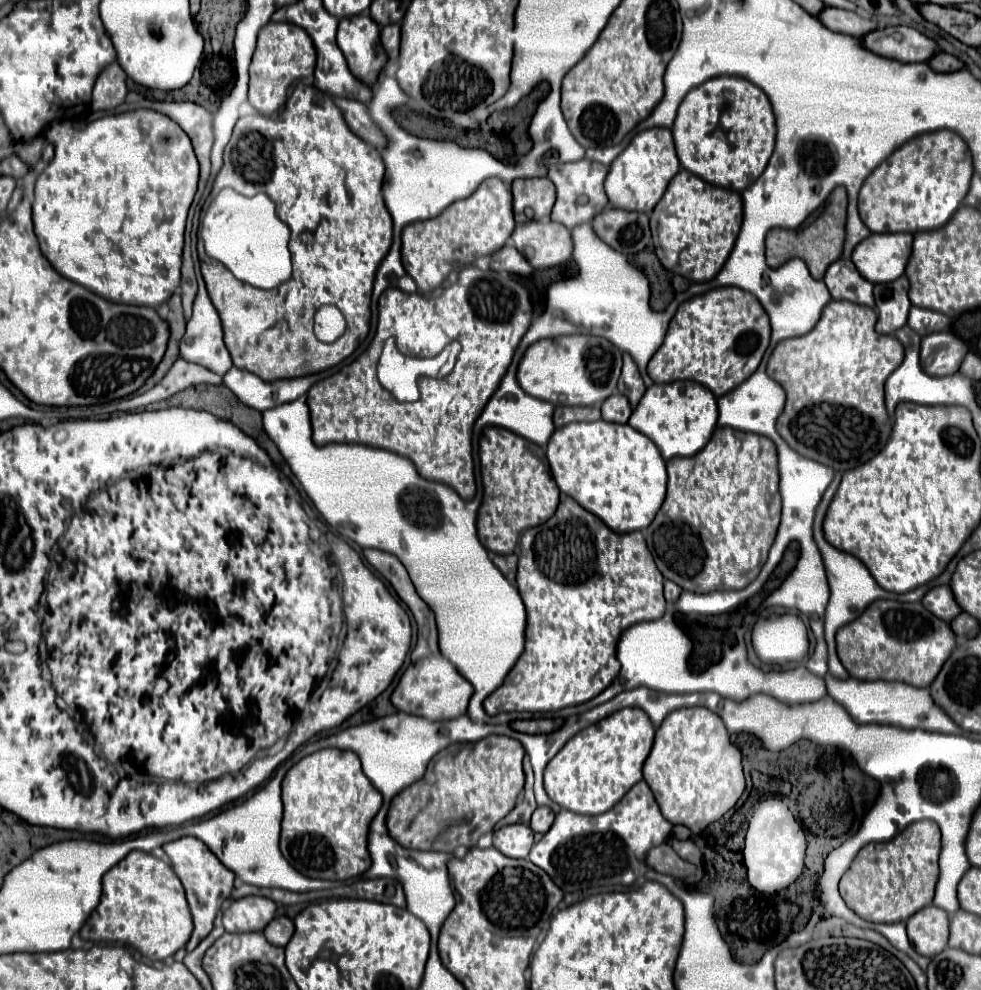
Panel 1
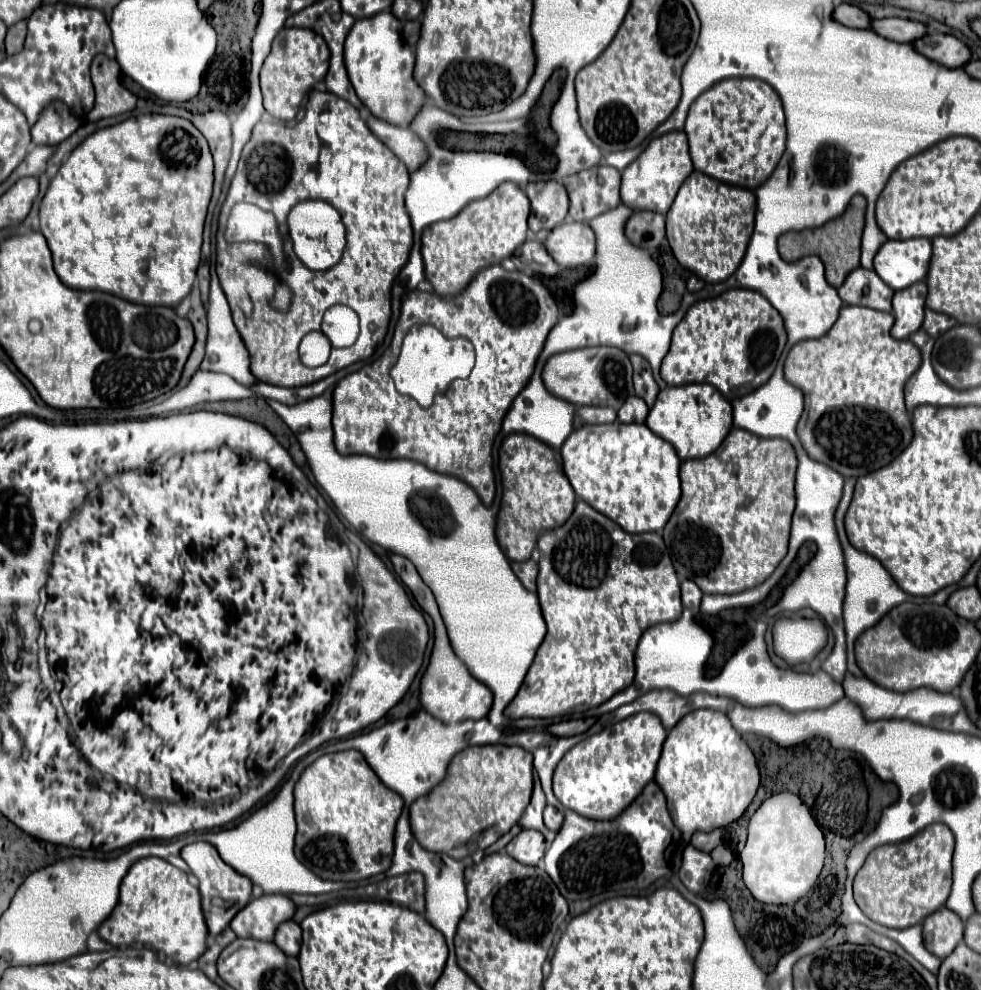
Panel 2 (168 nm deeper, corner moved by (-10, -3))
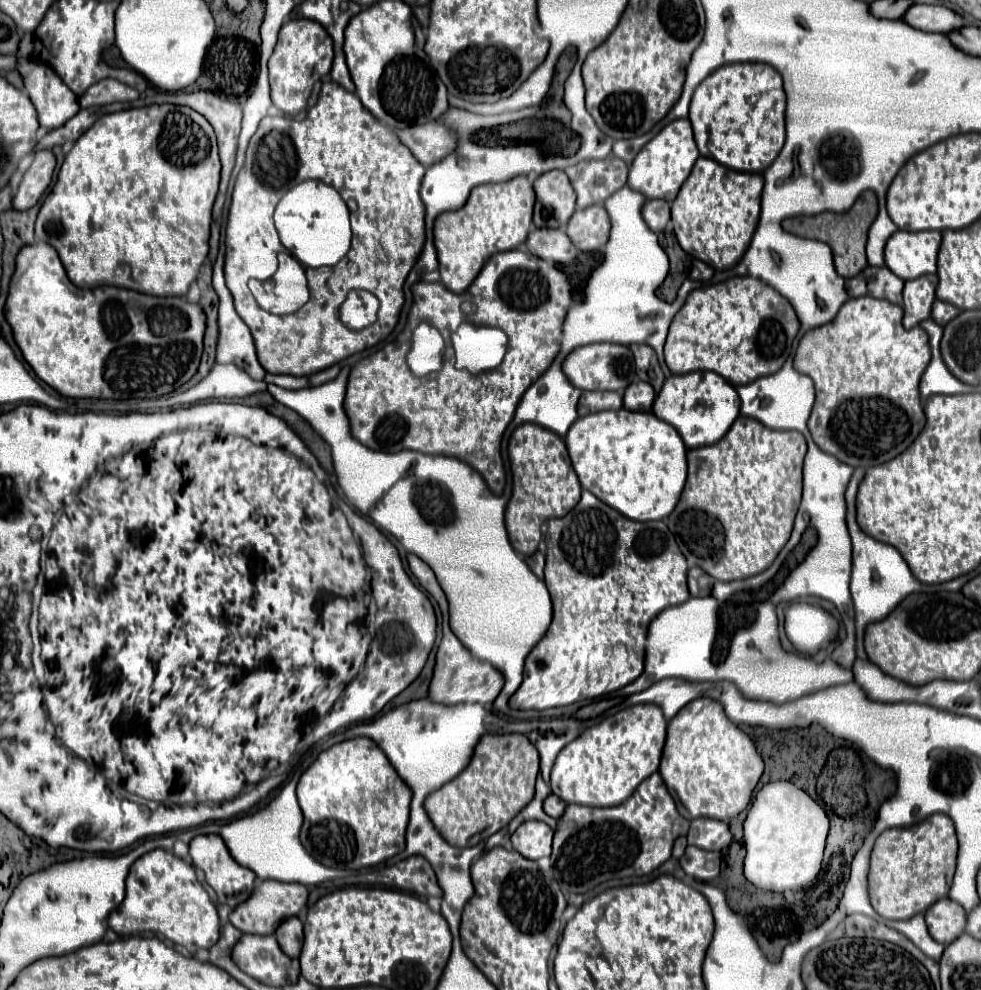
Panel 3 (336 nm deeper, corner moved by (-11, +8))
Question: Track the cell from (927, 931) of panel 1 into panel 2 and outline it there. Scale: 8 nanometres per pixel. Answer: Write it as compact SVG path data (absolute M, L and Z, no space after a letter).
M947 907L937 909L923 921L923 941L925 947L945 959L963 939L963 921L957 913Z

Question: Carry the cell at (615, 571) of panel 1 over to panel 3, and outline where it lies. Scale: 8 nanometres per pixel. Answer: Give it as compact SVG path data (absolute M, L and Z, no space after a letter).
M582 490L582 498L580 502L564 516L564 518L552 518L548 520L548 532L546 532L546 568L544 568L544 582L546 588L550 592L552 598L552 624L548 628L548 632L544 634L544 638L532 648L532 652L526 658L526 666L524 666L524 682L520 684L520 688L512 694L510 698L510 708L514 710L546 710L546 708L554 708L554 706L568 706L580 700L590 700L590 698L598 698L602 694L614 692L630 682L634 682L642 670L644 670L644 646L642 640L646 638L646 630L648 624L652 622L652 618L656 614L660 614L664 608L682 604L690 598L688 594L688 586L686 586L686 558L682 556L682 552L678 550L676 542L674 542L674 534L668 530L666 522L634 522L628 520L626 516L622 516L620 512L616 512L614 508L610 508L608 504L604 504L602 500L598 500L592 492Z

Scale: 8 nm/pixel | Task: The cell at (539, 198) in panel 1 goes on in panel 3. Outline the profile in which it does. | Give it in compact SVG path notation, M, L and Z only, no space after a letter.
M550 170L534 180L534 192L534 224L538 228L564 228L576 202L568 176L562 170Z

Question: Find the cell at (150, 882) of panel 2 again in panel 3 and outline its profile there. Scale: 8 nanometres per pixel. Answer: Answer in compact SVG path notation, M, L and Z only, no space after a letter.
M168 850L146 852L132 864L126 878L126 898L114 912L110 912L108 926L120 936L160 932L174 944L184 946L190 954L198 948L214 946L220 936L216 906L196 880L194 868Z

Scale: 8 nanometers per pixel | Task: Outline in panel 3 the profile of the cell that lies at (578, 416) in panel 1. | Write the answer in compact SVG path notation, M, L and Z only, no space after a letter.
M582 392L578 402L578 416L618 408L622 408L622 396L618 392Z

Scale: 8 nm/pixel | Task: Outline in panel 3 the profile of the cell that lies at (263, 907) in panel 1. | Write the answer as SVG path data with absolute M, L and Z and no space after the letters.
M264 880L260 884L260 888L256 888L246 902L242 902L240 906L236 906L230 912L230 922L240 932L246 932L246 934L274 934L282 920L296 916L306 906L306 900L308 900L308 890L304 884L286 884L286 882L278 882L278 880Z

